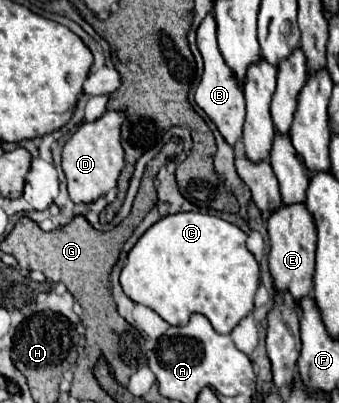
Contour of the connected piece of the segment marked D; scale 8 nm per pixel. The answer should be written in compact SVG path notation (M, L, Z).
M107 111L101 119L93 123L83 123L77 133L63 147L63 171L67 177L69 197L75 203L93 203L103 197L109 189L117 187L117 179L121 169L125 167L123 161L123 147L121 147L121 123L125 115L121 111Z

